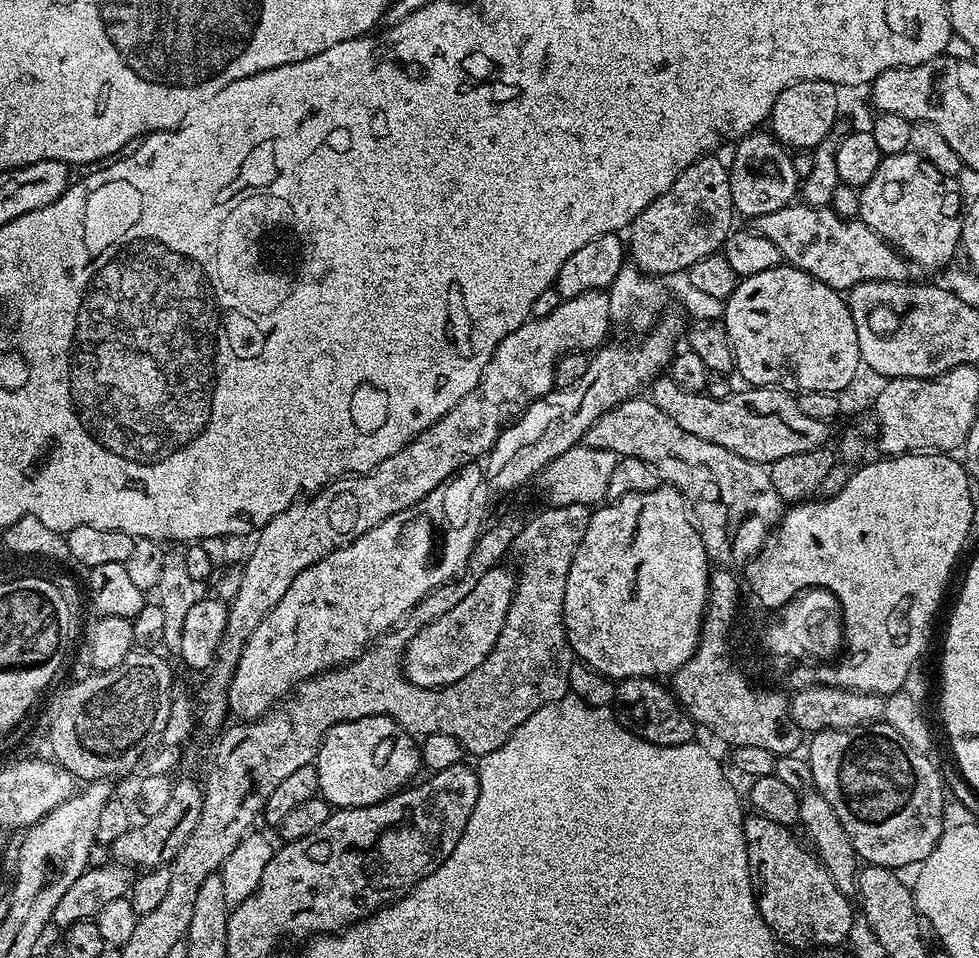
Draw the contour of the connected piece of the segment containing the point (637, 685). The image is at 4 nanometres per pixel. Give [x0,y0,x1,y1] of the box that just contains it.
[614,676,694,746]

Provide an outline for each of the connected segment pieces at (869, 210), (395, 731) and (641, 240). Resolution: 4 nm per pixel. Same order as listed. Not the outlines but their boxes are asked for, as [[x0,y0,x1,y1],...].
[[858,150,962,256],[316,716,422,808],[626,154,734,278]]

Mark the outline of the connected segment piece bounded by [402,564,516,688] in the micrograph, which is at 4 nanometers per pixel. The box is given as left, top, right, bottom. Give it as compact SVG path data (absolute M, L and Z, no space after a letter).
M499 564L486 572L459 604L456 604L440 618L428 623L411 638L402 654L403 670L409 683L423 688L444 688L446 685L460 681L466 674L472 673L485 661L490 650L493 649L494 642L501 634L502 626L505 625L506 614L509 612L510 602L513 601L513 595L516 593L515 573L513 571L511 573L504 567Z

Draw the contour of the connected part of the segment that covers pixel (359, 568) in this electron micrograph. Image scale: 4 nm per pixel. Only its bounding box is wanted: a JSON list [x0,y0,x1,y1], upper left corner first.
[228,517,473,722]

